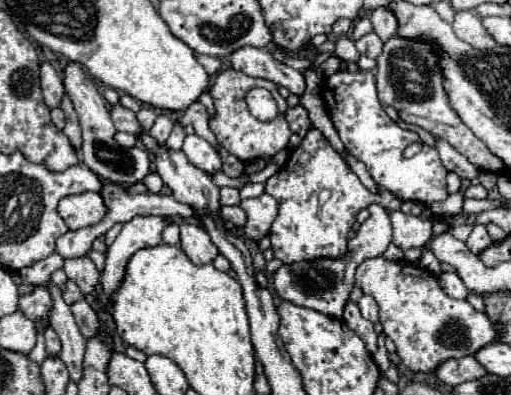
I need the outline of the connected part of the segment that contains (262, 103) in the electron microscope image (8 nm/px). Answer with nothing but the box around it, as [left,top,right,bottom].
[246,88,278,122]

